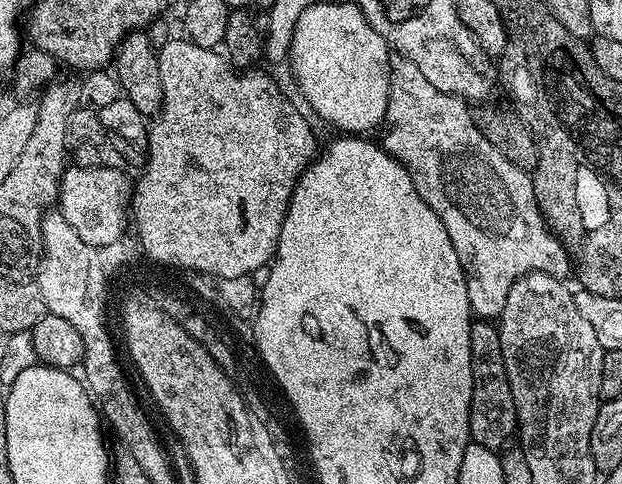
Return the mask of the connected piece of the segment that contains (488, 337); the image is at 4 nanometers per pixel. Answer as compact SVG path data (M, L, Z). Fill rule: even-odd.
M477 319L470 324L471 335L471 375L473 394L469 400L469 436L475 444L501 451L514 440L518 432L515 399L507 383L507 371L503 363L501 330L492 320Z

